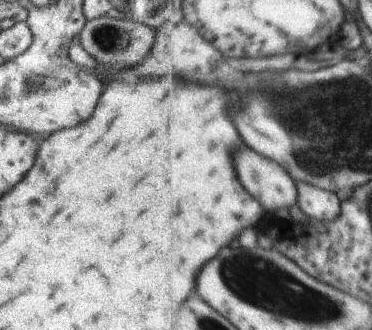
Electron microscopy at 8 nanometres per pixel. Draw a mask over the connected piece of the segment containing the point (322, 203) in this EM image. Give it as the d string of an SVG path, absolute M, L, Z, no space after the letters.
M297 182L297 185L300 193L299 208L311 220L327 222L340 217L342 199L333 193L333 189L322 189L302 182Z

